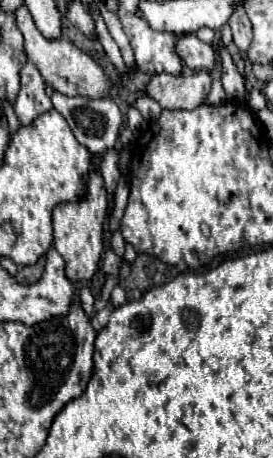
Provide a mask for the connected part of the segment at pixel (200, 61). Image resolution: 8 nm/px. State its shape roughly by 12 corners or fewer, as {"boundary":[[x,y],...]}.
{"boundary":[[195,34],[179,38],[177,54],[195,72],[215,68],[215,50]]}

